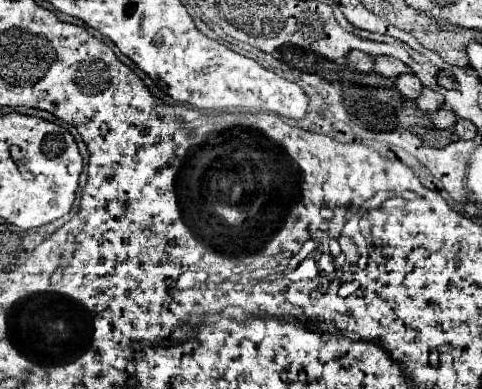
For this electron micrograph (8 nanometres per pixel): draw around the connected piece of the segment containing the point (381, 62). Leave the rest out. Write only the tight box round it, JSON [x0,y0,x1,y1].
[374,56,410,78]

